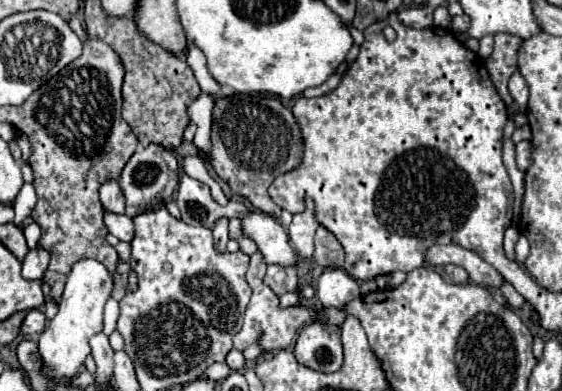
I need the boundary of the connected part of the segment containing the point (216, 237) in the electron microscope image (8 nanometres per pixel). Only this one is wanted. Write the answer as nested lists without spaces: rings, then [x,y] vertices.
[[[221,217],[215,223],[215,227],[213,227],[213,241],[215,241],[217,253],[225,253],[225,245],[229,241],[229,237],[227,237],[227,219],[225,217]]]

